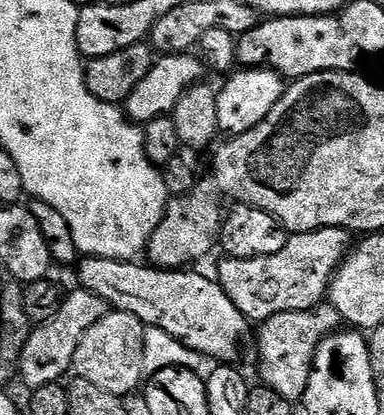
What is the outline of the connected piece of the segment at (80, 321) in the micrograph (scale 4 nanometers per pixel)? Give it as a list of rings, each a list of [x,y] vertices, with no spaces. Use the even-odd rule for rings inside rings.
[[[74,288],[74,291],[67,293],[60,304],[60,312],[52,316],[52,320],[35,325],[31,329],[28,340],[20,352],[18,361],[17,377],[22,378],[26,388],[35,390],[44,384],[62,382],[65,374],[71,373],[76,356],[76,347],[80,340],[84,340],[84,332],[96,324],[96,320],[103,318],[111,311],[110,306],[100,296],[95,296],[92,292],[81,288]]]

